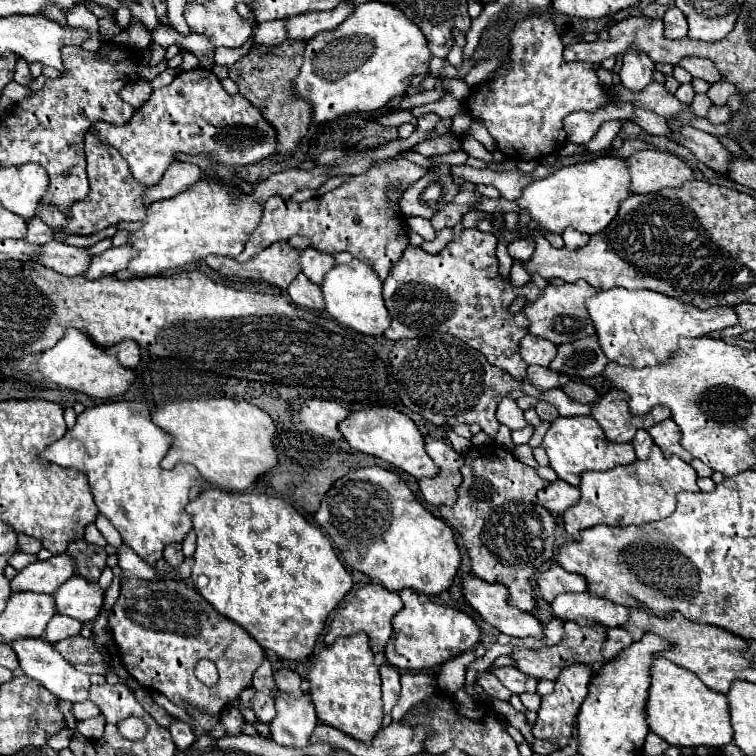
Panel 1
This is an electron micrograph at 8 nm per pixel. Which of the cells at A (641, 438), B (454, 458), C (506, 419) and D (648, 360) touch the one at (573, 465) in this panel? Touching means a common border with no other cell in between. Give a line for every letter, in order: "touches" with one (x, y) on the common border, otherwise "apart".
A: touches (634, 450)
B: apart
C: apart
D: apart

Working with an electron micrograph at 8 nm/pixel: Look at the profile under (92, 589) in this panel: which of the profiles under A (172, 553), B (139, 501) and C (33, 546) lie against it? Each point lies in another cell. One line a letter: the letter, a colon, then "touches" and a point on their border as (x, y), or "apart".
A: apart
B: apart
C: apart

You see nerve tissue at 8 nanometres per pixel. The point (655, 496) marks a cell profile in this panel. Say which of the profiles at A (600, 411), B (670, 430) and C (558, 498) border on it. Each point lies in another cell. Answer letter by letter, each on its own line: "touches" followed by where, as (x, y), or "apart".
A: apart
B: touches (671, 456)
C: touches (576, 502)

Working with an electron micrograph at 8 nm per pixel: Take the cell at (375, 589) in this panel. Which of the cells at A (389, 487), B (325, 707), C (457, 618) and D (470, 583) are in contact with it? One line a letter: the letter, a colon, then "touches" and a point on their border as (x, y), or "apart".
A: touches (384, 586)
B: touches (356, 634)
C: touches (392, 620)
D: apart

